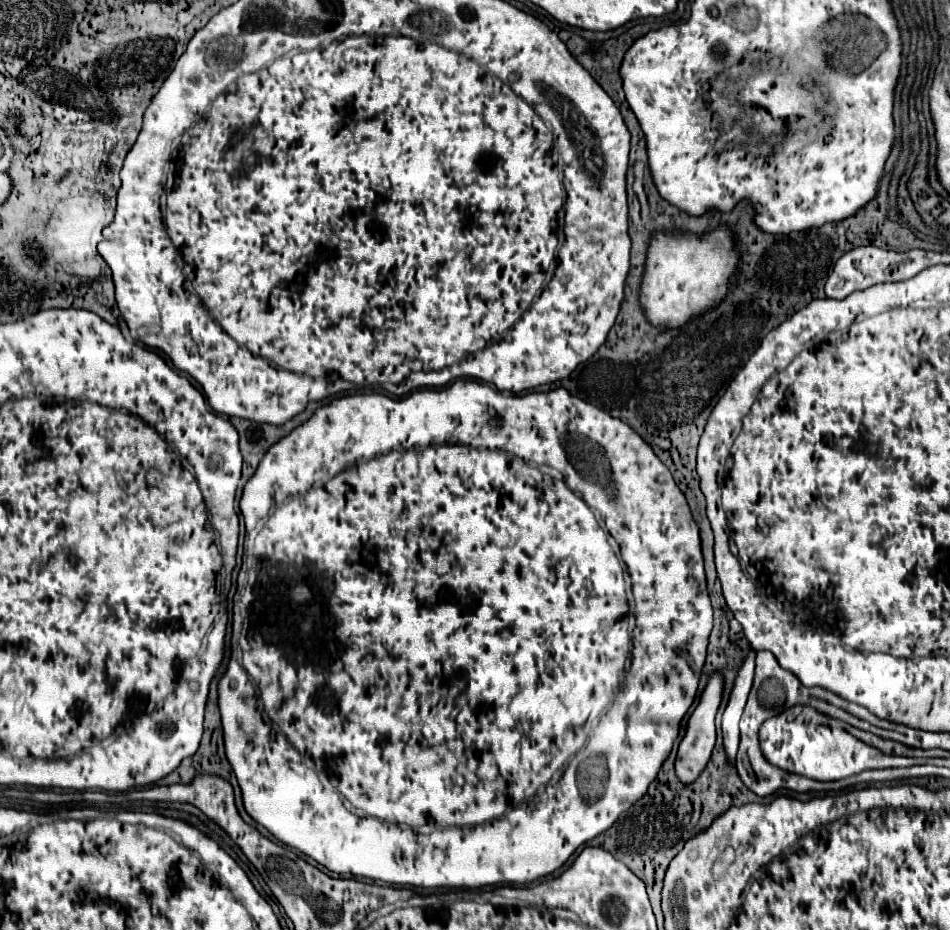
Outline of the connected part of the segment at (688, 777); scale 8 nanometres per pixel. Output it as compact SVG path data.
M714 674L710 680L708 680L708 686L704 688L702 692L702 698L700 698L700 704L698 708L694 710L694 714L688 718L688 728L686 728L686 736L684 740L680 742L680 748L678 748L678 758L676 758L676 776L682 784L692 784L692 780L698 780L698 776L702 774L702 770L706 768L708 760L710 760L710 754L712 754L712 748L714 748L714 742L716 742L716 726L714 726L714 716L716 716L716 710L720 706L720 700L722 700L722 676L720 674Z

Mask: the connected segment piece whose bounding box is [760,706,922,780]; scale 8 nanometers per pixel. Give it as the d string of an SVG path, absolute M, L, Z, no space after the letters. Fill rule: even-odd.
M792 706L768 718L760 728L760 748L764 758L772 764L778 764L778 768L784 768L786 772L798 772L800 776L808 776L812 780L842 780L864 770L906 768L922 764L922 758L884 754L878 748L854 738L834 722L824 722L822 714L814 710L810 710L812 716L804 714L804 708L810 710L808 706Z

